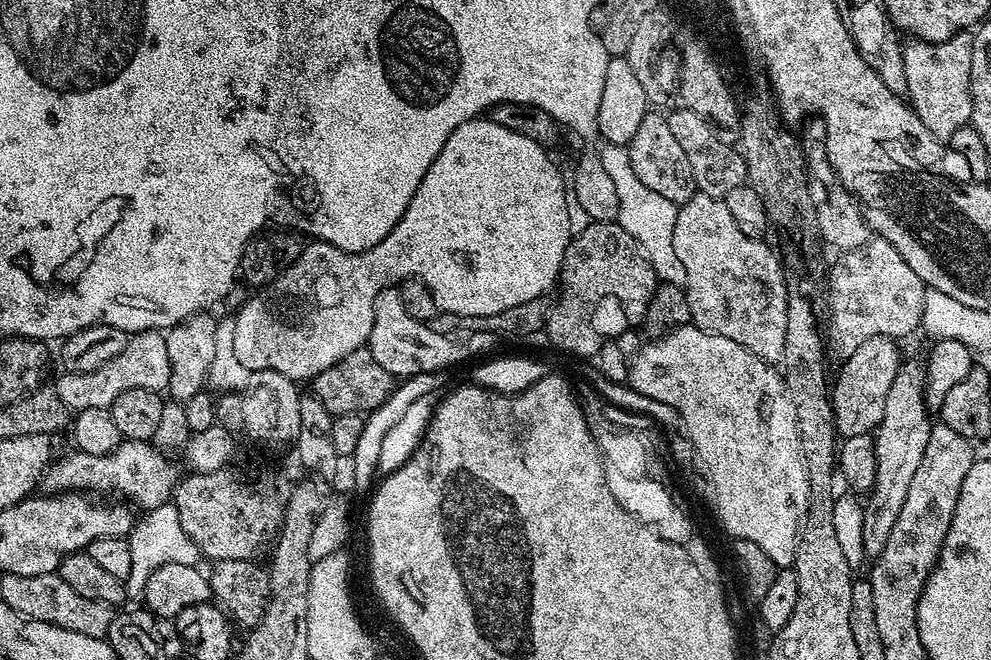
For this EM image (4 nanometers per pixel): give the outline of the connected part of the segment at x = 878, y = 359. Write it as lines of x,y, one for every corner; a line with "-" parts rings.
875,336
870,342
862,342
856,353
839,365
840,377
831,385
830,395
836,415
836,431
841,437
866,435
879,428
886,410
887,392
902,368
896,344
895,339

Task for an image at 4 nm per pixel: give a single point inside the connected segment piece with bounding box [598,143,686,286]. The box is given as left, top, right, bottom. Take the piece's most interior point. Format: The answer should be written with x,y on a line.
649,218

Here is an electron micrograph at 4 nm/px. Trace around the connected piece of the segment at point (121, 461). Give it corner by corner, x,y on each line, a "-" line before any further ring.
127,438
121,439
115,452
107,452
105,456
72,450
69,456
62,457
60,461
57,459
43,473
42,484
45,484
48,487
45,489
52,494
117,492
118,495
125,496
120,497
125,501
133,500
128,502
137,509
140,507
151,510
169,503
174,496
174,480
168,477
168,464
163,455
165,456
165,453
155,443

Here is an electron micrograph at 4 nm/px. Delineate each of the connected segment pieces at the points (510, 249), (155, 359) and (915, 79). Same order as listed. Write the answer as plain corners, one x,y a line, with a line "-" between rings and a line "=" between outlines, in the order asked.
477,118
468,120
462,126
458,126
446,138
438,158
430,166
430,170
422,178
414,198
408,209
402,214
400,221
386,234
386,238
380,244
369,248
367,252
344,252
332,244
323,242
305,243
302,254
290,265
272,284
263,285
257,296
249,295
244,303
239,305
237,316
234,316
234,338
238,342
248,340
248,352
246,348
246,368
249,373
254,371
278,371
295,382
311,381
322,370
334,366
346,354
365,347
368,343
368,335
372,329
372,310
376,307
376,299
380,293
389,286
399,285
408,277
416,277
421,280
432,292
432,298
437,309
441,312
453,312
462,318
469,316
489,316
498,314
502,310
510,310
510,306
518,306
518,302
530,302
530,298
545,295
548,287
557,283
563,255
568,249
568,241
573,233
570,224
570,214
567,212
567,196
569,189
564,188
564,180
556,169
556,164
547,156
545,149
536,144
530,138
522,134
514,134
514,130
506,130
506,126
498,126
491,118
=
163,331
137,332
117,356
98,366
98,370
93,372
69,370
65,376
60,376
54,381
54,387
64,407
73,413
91,408
111,409
114,398
118,398
120,392
135,388
167,389
171,365
=
957,34
937,44
916,40
904,49
907,99
910,107
918,114
922,126
926,126
926,130
930,130
930,134
934,134
938,142
946,142
954,134
954,130
965,127
971,121
971,57
972,36
968,34

